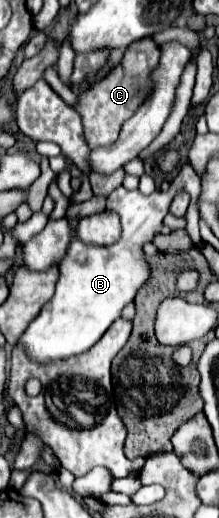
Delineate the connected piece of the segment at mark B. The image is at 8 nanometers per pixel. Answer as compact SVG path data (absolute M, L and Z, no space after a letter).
M190 163L181 165L181 170L176 175L175 181L170 185L170 191L162 192L156 189L150 195L142 195L138 189L136 191L128 191L124 187L118 187L118 189L114 189L108 195L106 209L113 209L117 212L122 228L120 241L116 245L112 245L112 247L90 247L90 245L82 245L76 239L76 223L78 221L70 221L70 225L72 225L72 245L70 245L64 261L58 267L60 269L60 277L58 277L58 283L56 283L56 293L52 295L52 299L42 307L42 311L38 313L38 317L28 325L28 329L16 341L16 347L22 347L22 351L26 353L26 357L30 357L32 361L36 361L38 365L48 365L48 363L52 363L56 359L68 359L68 357L74 357L74 355L80 355L80 353L88 351L106 333L106 329L120 317L122 307L126 303L130 303L134 299L136 291L146 283L146 279L148 279L148 265L144 261L142 245L146 241L152 241L152 237L162 231L162 219L168 213L168 207L170 207L172 200L176 197L176 193L182 190L187 191L191 195L191 201L193 202L191 239L197 245L197 243L202 241L199 232L200 215L197 203L200 197L200 179L192 171Z

